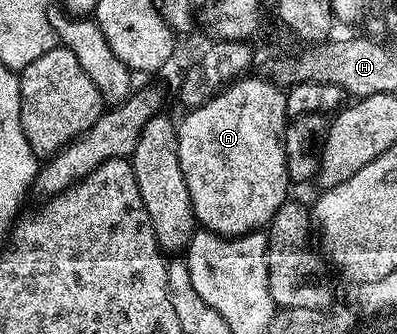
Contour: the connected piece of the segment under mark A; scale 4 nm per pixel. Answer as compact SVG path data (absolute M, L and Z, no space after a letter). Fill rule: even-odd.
M248 77L233 81L202 105L193 107L188 113L190 115L176 126L180 168L183 170L197 225L225 236L261 231L288 198L286 149L282 147L288 121L286 96L273 81L264 82L260 78Z

